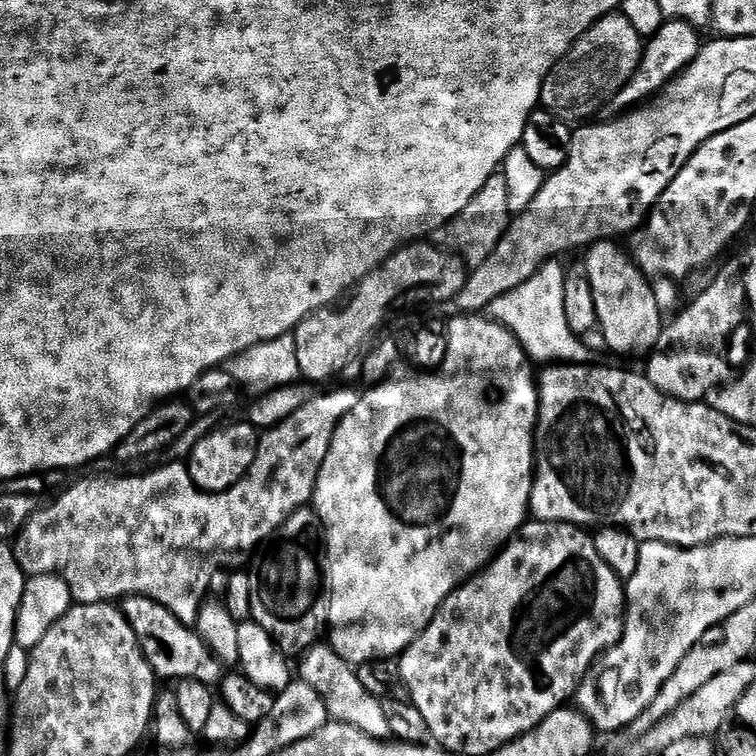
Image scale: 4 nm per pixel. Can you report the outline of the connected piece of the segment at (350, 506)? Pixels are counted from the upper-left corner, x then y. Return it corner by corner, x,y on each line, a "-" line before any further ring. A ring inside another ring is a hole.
456,314
452,321
446,324
446,347
442,352
442,361
444,360
445,368
441,372
420,372
417,376
399,376
393,375
391,378
367,389
360,397
358,406
354,406
354,410
350,410
350,414
346,414
346,418
342,418
342,422
338,426
338,430
334,434
334,438
330,442
330,450
326,454
326,458
320,467
318,474
318,482
316,483
316,492
311,498
316,513
320,516
322,531
324,534
324,542
326,545
326,559
324,562
324,582
326,585
326,607
328,610
328,623
326,625
326,640
332,645
332,648
341,658
353,666
359,666
370,662
371,660
386,660
389,658
399,657
400,653
405,652
416,640
416,635
428,625
434,618
434,614
442,606
442,602
446,602
448,595
460,587
466,580
471,580
476,573
482,571
486,565
492,561
493,556
524,527
530,516
530,505
532,502
532,478
536,471
536,415
540,413
540,389
538,387
538,372
534,367
533,361
530,359
524,347
518,342
518,338
505,328
504,325
496,323
495,320
484,316
468,316
472,314

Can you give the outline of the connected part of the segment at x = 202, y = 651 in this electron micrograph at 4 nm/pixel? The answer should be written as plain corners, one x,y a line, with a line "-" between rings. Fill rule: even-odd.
125,596
122,600
122,611
139,638
150,666
161,681
200,680
209,686
216,686
224,679
225,665
220,663
220,659
210,650
210,646
206,646
195,627
174,618
174,614
166,610
166,606
145,596

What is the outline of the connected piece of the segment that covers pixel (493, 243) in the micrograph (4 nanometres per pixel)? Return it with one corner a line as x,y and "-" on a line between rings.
502,174
492,176
486,186
482,186
482,190
478,190
478,194
470,198
468,205
455,218
431,233
431,243
462,257
469,269
482,266
482,262
486,262
486,258
490,258
490,254
494,254
497,246
504,241
506,230
514,219
510,210
508,190
506,178

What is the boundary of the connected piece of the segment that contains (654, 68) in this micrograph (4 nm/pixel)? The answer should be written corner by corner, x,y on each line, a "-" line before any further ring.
665,19
664,25
653,36
647,37
638,70
628,79
626,86
622,86
620,93
608,101
607,111
620,114
631,110
655,97
660,89
680,75
686,65
694,62
694,58
700,53
702,39
696,32
699,32
697,25
691,24
689,20

